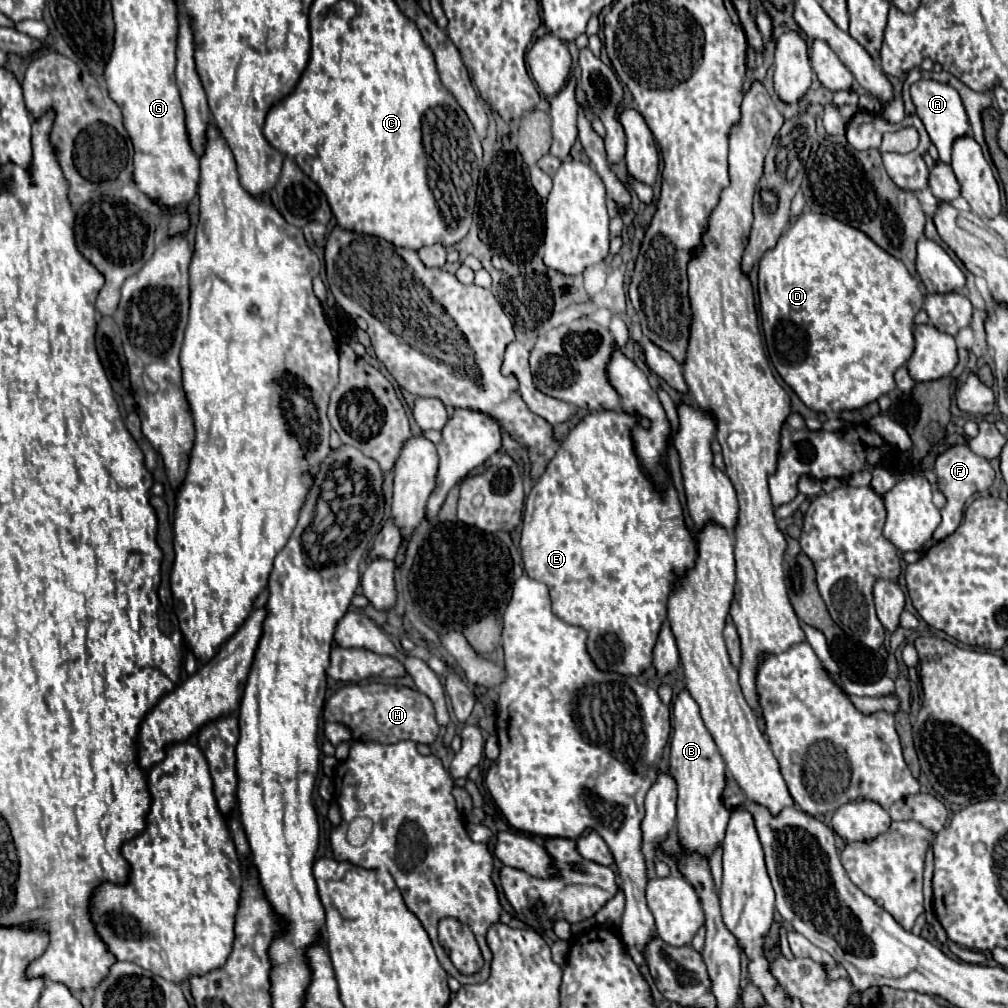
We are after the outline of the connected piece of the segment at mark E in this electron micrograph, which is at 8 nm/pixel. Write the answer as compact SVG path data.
M611 410L591 412L583 420L579 420L573 426L573 430L561 440L555 456L549 460L545 472L539 476L537 484L529 492L527 504L525 504L525 514L523 514L523 530L521 530L521 554L523 554L525 572L527 572L529 578L547 584L547 588L551 592L551 598L553 598L553 612L561 620L565 620L567 624L581 626L589 632L587 652L599 668L619 672L619 674L627 674L627 676L631 676L631 674L639 676L645 668L651 666L651 652L653 652L657 634L659 634L663 622L667 620L667 600L679 588L681 580L693 568L695 558L697 558L695 544L691 540L691 534L685 528L685 522L683 522L683 508L681 508L681 502L679 502L679 494L673 486L673 478L669 474L669 468L665 466L665 472L667 472L665 488L657 486L651 480L651 476L645 472L645 468L643 468L643 464L641 464L641 460L635 452L635 444L633 444L633 428L635 426L649 428L651 422L649 422L649 418L639 416L637 412L629 414L629 412L621 412L621 410L617 410L617 412L611 412Z

